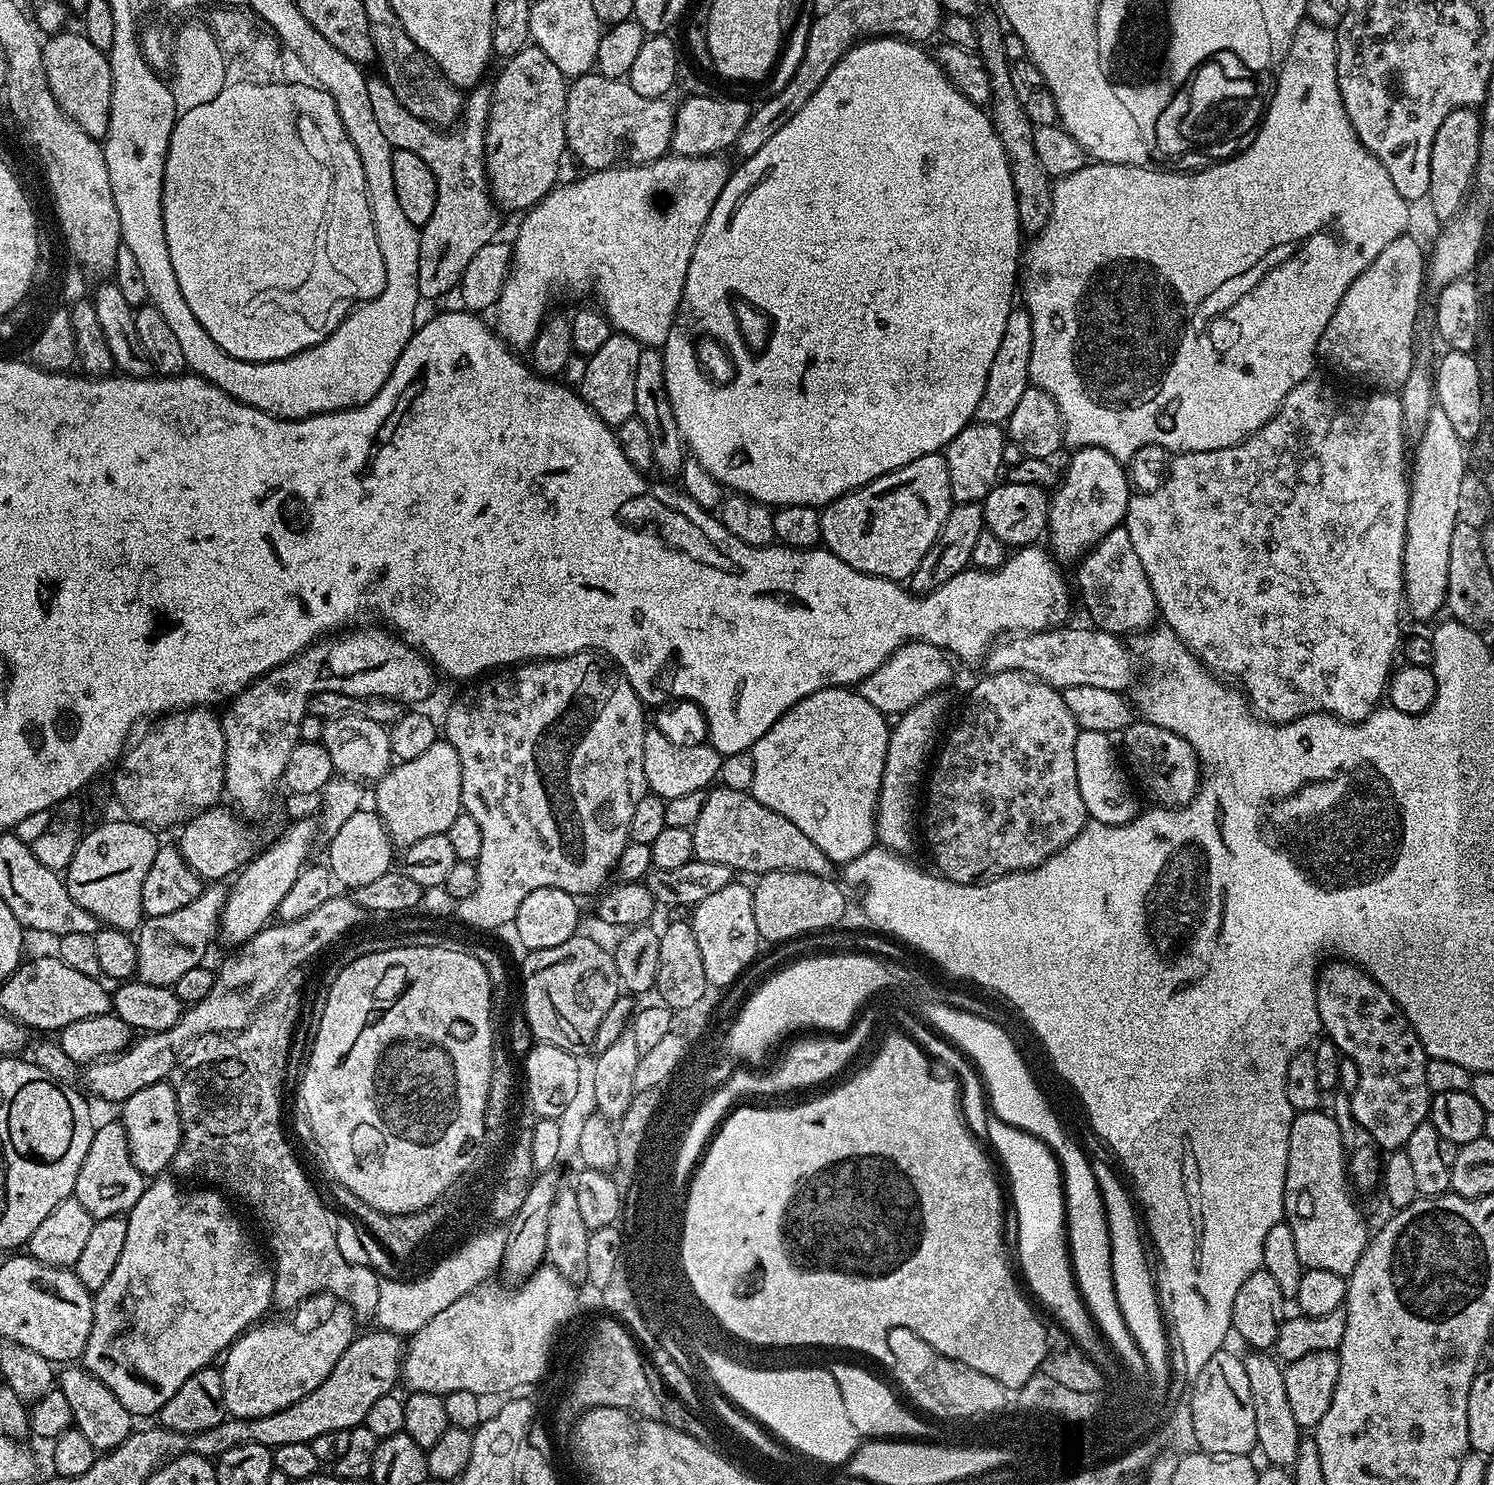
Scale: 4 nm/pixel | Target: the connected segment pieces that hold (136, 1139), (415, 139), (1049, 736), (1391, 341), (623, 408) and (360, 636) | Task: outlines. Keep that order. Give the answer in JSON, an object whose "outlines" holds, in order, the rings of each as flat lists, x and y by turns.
{"outlines":[[[171,1083,142,1086,138,1094,130,1094,130,1098,123,1100,121,1108,124,1109,118,1113,118,1119,126,1130,126,1142,134,1166,138,1166,138,1170,143,1172,145,1177,159,1177,163,1173,160,1171,171,1165,180,1145,180,1115]],[[375,75,368,76,370,107,374,110,374,119,382,129,386,142,390,142,393,149,408,148,418,154,418,158,422,158,422,162,426,162,434,174,438,198,434,214,430,214,430,222,420,228,418,278,422,282,421,297,440,296,454,284,451,260,463,261,476,253,478,240,468,236,468,219,472,212,484,212,490,205,490,189,484,170,484,124,476,124,472,116,487,117,492,109,492,93,484,86,477,86,467,93,462,123,455,129,456,137,452,137,448,133,451,131,422,118,414,118,414,114,410,114,410,110,406,110,406,106,394,98,394,90,390,90,383,75]],[[1024,672,984,674,984,677,973,686,972,693,968,696,968,705,965,706,960,721,953,726,949,736,947,733,943,737,938,748,940,761,937,762,932,777,930,772,926,780,928,801,924,804,924,836,928,839,928,848,932,851,933,862,936,863,935,871,945,880,953,880,959,884,978,884,981,880,993,880,995,876,1037,868,1039,864,1046,862,1046,858,1065,848,1083,830,1090,819,1086,805,1082,802,1081,791,1078,790,1078,773,1075,765,1075,740,1080,731,1074,714,1070,714,1066,706,1061,689,1051,688,1046,681,1028,676]],[[1412,234,1394,238,1378,258,1342,294,1342,302,1338,302,1338,310,1326,322,1326,330,1322,330,1322,338,1318,342,1318,356,1336,372,1349,376,1352,380,1361,380,1369,384,1372,390,1398,390,1410,375,1412,357,1416,354,1416,315,1420,312,1420,295,1424,292,1426,274,1426,248,1423,248]],[[613,331,610,338,599,348,595,354,587,357,585,378,583,378,578,391,584,401,591,406,610,426,619,426,622,422,633,419,636,415,634,402,634,373,638,370,638,354,641,344,624,332]],[[360,628,357,632,341,631,331,638,321,638,316,643,299,652,293,660,271,668,265,676,252,681,247,688,233,696,228,708,220,716,220,725,226,738,226,758,224,759,224,791,227,799,232,799,235,811,245,821,253,822,268,812,272,791,281,783,286,761,294,746,301,743,300,727,302,718,308,715,307,700,319,691,336,691,351,694,357,701,367,702,373,698,399,700,401,705,416,706,436,688,437,669,433,668,423,652,405,644,399,635,380,628]]]}

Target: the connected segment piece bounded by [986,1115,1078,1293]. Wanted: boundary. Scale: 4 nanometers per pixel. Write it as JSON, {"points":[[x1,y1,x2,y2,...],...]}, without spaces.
{"points":[[989,1115,986,1118,990,1148,1000,1155,1008,1171,1008,1184,1012,1187,1010,1204,1016,1207,1016,1248,1020,1251,1020,1268,1028,1279,1029,1293,1033,1290,1078,1290,1072,1276,1072,1262,1068,1254,1068,1238,1064,1223,1064,1178,1053,1152,1050,1158,1018,1156,1018,1126]]}

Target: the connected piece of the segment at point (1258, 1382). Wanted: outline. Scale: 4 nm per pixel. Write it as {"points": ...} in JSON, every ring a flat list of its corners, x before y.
{"points":[[1252,1354,1252,1357,1244,1360,1244,1365,1246,1378,1250,1378,1250,1394,1254,1398,1254,1426,1258,1452,1268,1459,1269,1465,1295,1465,1302,1429,1298,1426,1298,1422,1294,1422,1294,1413,1290,1410,1290,1402,1286,1399,1286,1382,1281,1365,1268,1354]]}

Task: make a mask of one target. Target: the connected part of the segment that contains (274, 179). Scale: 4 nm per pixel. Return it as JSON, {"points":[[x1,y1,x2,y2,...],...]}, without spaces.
{"points":[[228,88,220,100,196,108,180,120,172,151,164,163,164,193,162,218,166,230,166,250,170,250,170,263,178,277,178,290,186,298,194,318,214,338,226,354,239,360,285,360,307,348,318,346,352,311,357,302,372,300,386,286,386,266,378,238,374,234,372,211,366,190,366,174,354,142,346,134,342,120,336,120,334,98,320,96,312,88]]}

